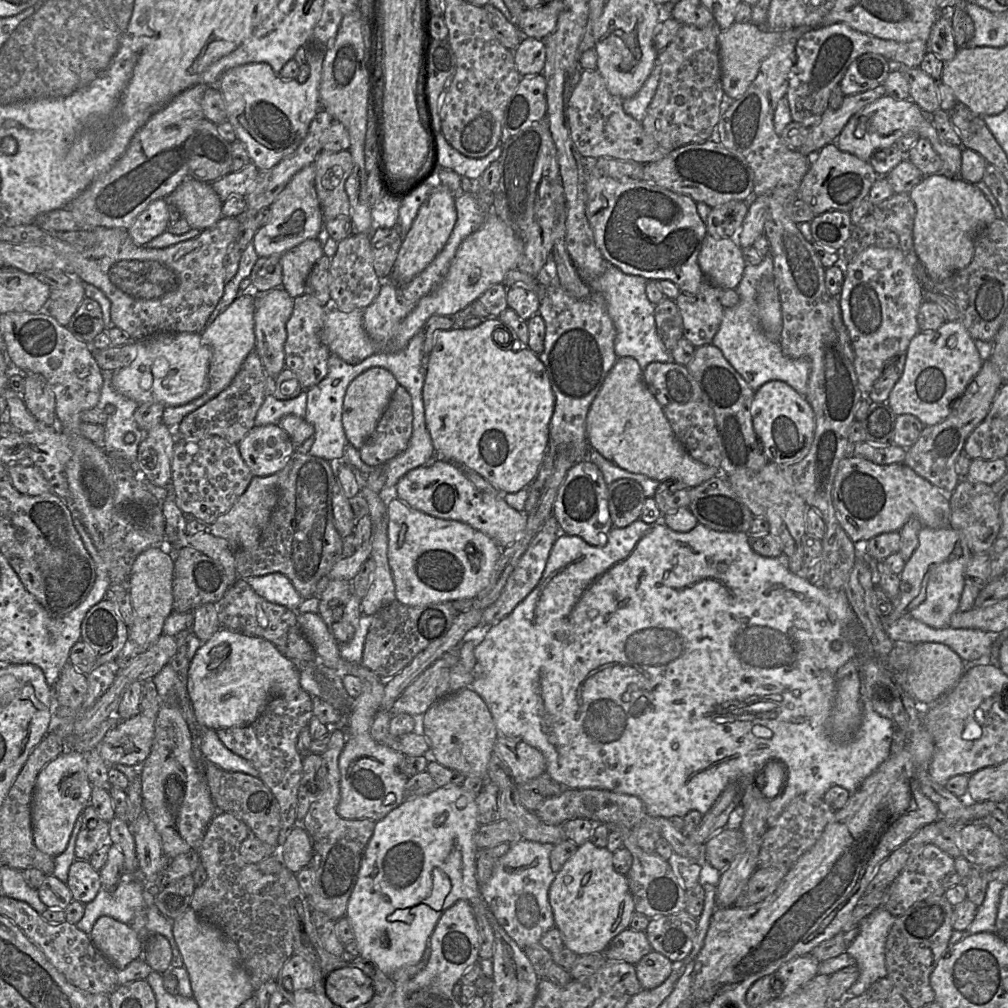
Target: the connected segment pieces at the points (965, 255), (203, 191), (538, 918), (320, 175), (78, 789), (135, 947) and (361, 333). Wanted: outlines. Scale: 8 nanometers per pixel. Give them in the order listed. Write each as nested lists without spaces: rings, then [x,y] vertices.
[[[942,174],[925,176],[910,192],[916,213],[913,245],[928,276],[940,282],[965,268],[974,255],[974,239],[997,216],[984,194],[974,184]]]
[[[187,177],[169,198],[191,229],[204,231],[223,217],[223,202],[211,183]]]
[[[519,839],[511,843],[509,851],[496,860],[490,880],[481,886],[482,897],[499,925],[521,949],[539,943],[542,935],[555,927],[553,911],[549,903],[549,889],[556,877],[550,865],[553,844]]]
[[[348,150],[322,151],[313,163],[315,189],[324,216],[324,224],[338,216],[349,216],[350,202],[345,184],[353,171],[353,158]]]
[[[65,749],[43,767],[37,776],[32,797],[33,839],[39,850],[55,857],[66,849],[79,813],[89,805],[92,788],[87,775],[86,754],[81,751]]]
[[[101,916],[96,920],[90,938],[116,970],[142,958],[144,953],[144,944],[137,933],[128,924],[110,916]]]
[[[329,307],[324,318],[321,339],[331,354],[349,364],[358,364],[381,352],[380,345],[372,340],[363,326],[363,310],[343,312]]]

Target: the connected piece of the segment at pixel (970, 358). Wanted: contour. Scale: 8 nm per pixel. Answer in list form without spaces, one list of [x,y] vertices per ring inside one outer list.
[[[946,320],[937,330],[919,331],[910,341],[901,377],[891,390],[887,403],[896,415],[912,414],[925,426],[943,421],[952,404],[981,370],[983,360],[961,321]]]

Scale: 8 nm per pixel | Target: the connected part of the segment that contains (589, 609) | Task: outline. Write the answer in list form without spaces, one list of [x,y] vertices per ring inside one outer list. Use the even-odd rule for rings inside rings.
[[[641,519],[625,528],[613,527],[608,534],[608,543],[604,547],[595,547],[588,544],[580,537],[559,533],[552,547],[544,573],[537,586],[510,615],[492,626],[485,626],[487,627],[486,630],[481,637],[476,640],[474,650],[477,660],[476,668],[474,670],[474,679],[469,687],[480,695],[487,704],[499,735],[507,738],[521,738],[529,745],[537,748],[546,760],[546,773],[565,788],[597,788],[616,793],[634,795],[641,799],[646,812],[650,816],[662,816],[665,818],[671,818],[673,816],[684,817],[692,810],[697,810],[704,815],[711,809],[720,794],[730,783],[736,782],[741,786],[743,797],[744,791],[755,783],[756,777],[762,776],[765,766],[770,761],[779,761],[782,763],[785,768],[785,782],[782,791],[776,797],[769,798],[770,804],[766,820],[768,827],[772,827],[790,802],[800,795],[814,794],[823,797],[833,786],[843,787],[850,793],[855,792],[862,782],[890,757],[892,738],[896,729],[896,725],[892,720],[878,714],[873,709],[870,702],[864,701],[862,723],[855,737],[848,742],[837,742],[830,735],[830,720],[837,692],[836,674],[840,667],[855,658],[855,649],[848,639],[846,639],[846,631],[848,631],[851,625],[858,624],[858,617],[851,607],[844,591],[831,591],[823,586],[811,584],[803,575],[793,574],[788,568],[788,558],[784,553],[776,558],[757,554],[751,548],[749,538],[750,534],[746,532],[717,531],[700,523],[689,532],[676,532],[670,529],[664,522],[646,523]],[[835,641],[842,642],[842,649],[840,651],[834,651],[832,649],[832,644]]]

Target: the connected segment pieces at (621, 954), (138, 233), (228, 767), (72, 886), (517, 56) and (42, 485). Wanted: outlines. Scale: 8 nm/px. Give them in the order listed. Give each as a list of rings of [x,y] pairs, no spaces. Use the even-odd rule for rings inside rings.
[[[628,928],[612,939],[604,955],[608,960],[636,965],[651,951],[652,947],[645,931],[634,931]]]
[[[166,198],[157,199],[136,218],[128,229],[133,242],[144,246],[155,237],[167,231],[170,223]]]
[[[201,728],[200,749],[204,757],[229,772],[242,772],[259,777],[259,772],[243,757],[229,750],[213,729]]]
[[[75,859],[68,873],[66,882],[73,900],[86,904],[91,902],[101,889],[100,872],[87,860]]]
[[[522,37],[513,53],[517,71],[521,76],[532,76],[543,73],[546,61],[544,40]]]
[[[18,462],[7,466],[14,488],[22,494],[37,496],[51,491],[50,485],[40,469],[35,466],[22,466]]]

